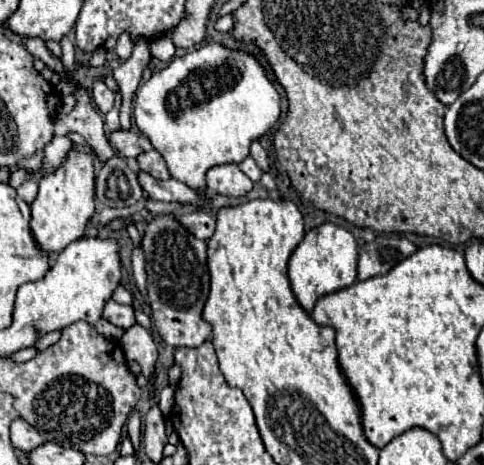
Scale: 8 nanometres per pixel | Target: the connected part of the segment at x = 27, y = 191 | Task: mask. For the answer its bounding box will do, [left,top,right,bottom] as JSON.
[17,180,37,204]

